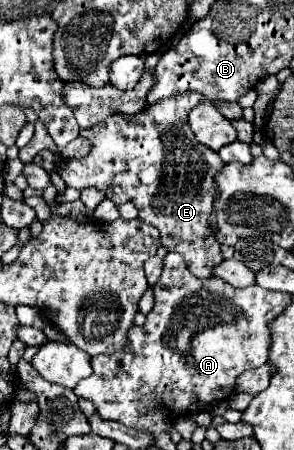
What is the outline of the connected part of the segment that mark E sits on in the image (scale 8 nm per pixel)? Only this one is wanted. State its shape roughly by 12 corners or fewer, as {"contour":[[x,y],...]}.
{"contour":[[197,92],[81,130],[67,186],[133,202],[197,278],[223,260],[209,214],[225,162]]}

